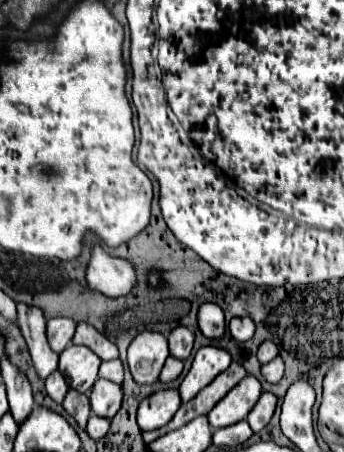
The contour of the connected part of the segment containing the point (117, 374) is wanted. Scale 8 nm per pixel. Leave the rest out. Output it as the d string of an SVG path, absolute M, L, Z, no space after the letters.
M112 359L112 361L104 361L100 365L100 373L98 373L100 379L108 379L112 383L122 383L124 379L124 369L122 369L122 361L120 359Z

